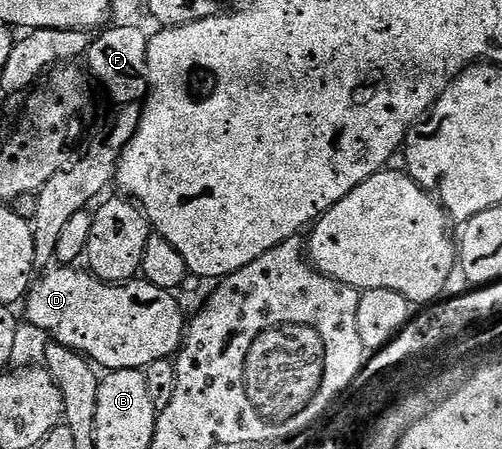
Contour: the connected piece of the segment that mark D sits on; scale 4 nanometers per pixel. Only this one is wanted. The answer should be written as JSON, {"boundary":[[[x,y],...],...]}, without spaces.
{"boundary":[[[50,267],[42,278],[30,286],[30,292],[24,298],[26,317],[42,333],[51,333],[59,345],[66,345],[75,353],[81,353],[95,366],[103,370],[141,369],[146,370],[157,361],[171,360],[182,347],[188,328],[188,317],[182,314],[178,301],[169,289],[161,289],[145,279],[123,281],[102,281],[93,273],[80,267]]]}

